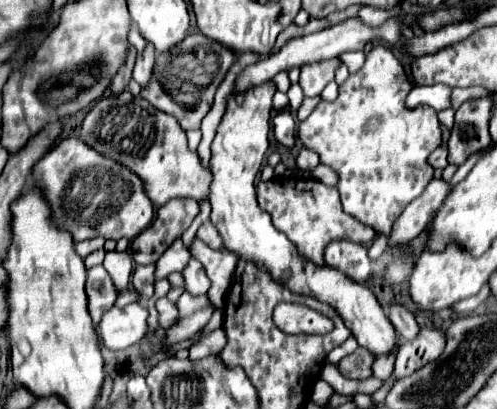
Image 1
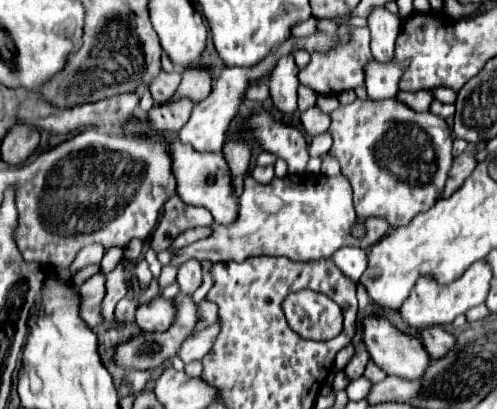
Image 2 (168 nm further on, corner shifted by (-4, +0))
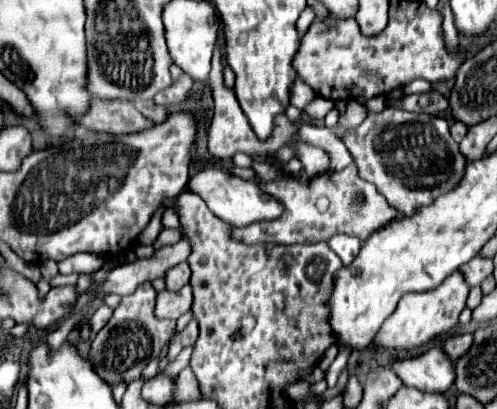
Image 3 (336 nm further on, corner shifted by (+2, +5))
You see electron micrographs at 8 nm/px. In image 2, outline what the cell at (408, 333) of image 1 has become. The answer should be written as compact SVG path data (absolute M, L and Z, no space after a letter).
M443 327L423 329L421 339L423 339L423 345L429 351L431 359L441 359L455 345L455 337L451 333L447 333Z

